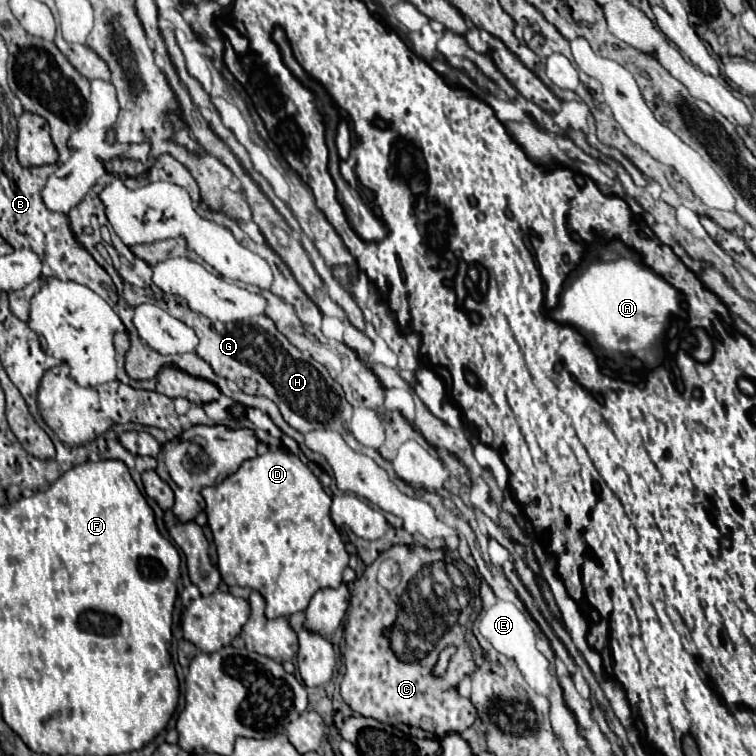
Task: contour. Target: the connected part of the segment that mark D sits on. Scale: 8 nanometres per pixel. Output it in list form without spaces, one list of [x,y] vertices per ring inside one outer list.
[[[267,451],[255,459],[247,459],[237,473],[213,487],[203,487],[201,495],[207,503],[207,519],[213,531],[213,539],[219,553],[219,573],[223,581],[233,587],[251,587],[259,591],[267,603],[265,617],[291,617],[293,613],[305,611],[315,591],[325,587],[339,587],[341,573],[347,567],[349,555],[341,541],[337,527],[329,517],[331,497],[323,491],[319,479],[309,471],[307,465],[293,453]]]

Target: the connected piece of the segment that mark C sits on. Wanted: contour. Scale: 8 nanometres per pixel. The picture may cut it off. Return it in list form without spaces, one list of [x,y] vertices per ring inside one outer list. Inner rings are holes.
[[[395,545],[381,553],[363,573],[361,579],[357,579],[353,585],[351,585],[351,609],[347,613],[347,623],[345,623],[345,677],[341,681],[341,697],[343,701],[359,715],[363,717],[373,717],[381,723],[389,723],[413,737],[427,737],[427,739],[443,739],[445,735],[449,733],[463,733],[465,729],[469,729],[473,725],[473,721],[477,719],[477,711],[475,707],[471,705],[469,699],[461,697],[459,691],[457,691],[457,685],[463,681],[463,677],[467,673],[473,673],[481,663],[483,663],[483,655],[481,655],[481,647],[479,643],[475,641],[473,633],[471,633],[471,621],[467,615],[463,615],[457,625],[453,629],[447,631],[447,635],[443,635],[443,639],[439,641],[436,647],[421,661],[417,663],[403,663],[399,661],[391,647],[389,647],[389,639],[383,635],[385,629],[389,629],[395,621],[395,615],[399,611],[399,605],[397,605],[397,599],[399,595],[406,590],[409,579],[417,575],[417,571],[422,568],[422,565],[434,563],[440,560],[444,560],[445,553],[443,550],[430,550],[418,545]],[[445,647],[457,647],[457,653],[449,659],[449,667],[445,671],[445,675],[437,677],[433,675],[433,667],[437,665],[437,657],[439,653],[445,649]]]

